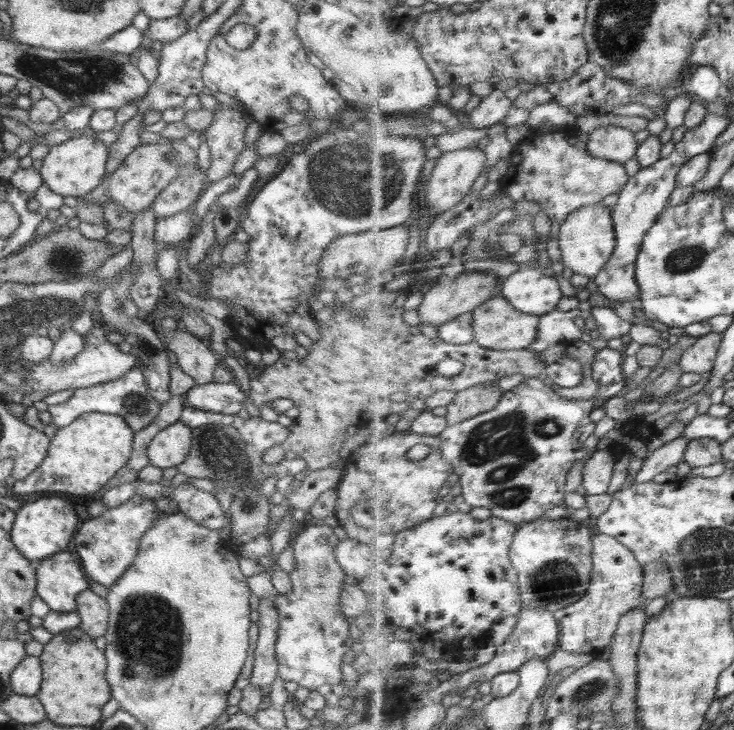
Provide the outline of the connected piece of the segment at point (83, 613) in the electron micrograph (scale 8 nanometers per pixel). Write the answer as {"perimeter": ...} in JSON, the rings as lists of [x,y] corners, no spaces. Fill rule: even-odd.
{"perimeter":[[[89,588],[76,595],[75,611],[80,615],[80,626],[93,639],[102,636],[108,626],[108,603]]]}

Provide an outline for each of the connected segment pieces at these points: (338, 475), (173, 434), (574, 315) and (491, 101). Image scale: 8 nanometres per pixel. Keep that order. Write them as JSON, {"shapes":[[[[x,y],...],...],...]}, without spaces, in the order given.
{"shapes":[[[[329,467],[309,471],[301,485],[286,496],[286,503],[293,508],[308,511],[322,492],[335,489],[343,478],[343,469]]],[[[176,422],[160,430],[146,450],[149,464],[156,468],[172,469],[178,467],[190,453],[192,445],[191,428]]],[[[553,310],[541,316],[541,333],[538,340],[529,346],[534,352],[543,353],[553,346],[566,343],[569,340],[582,338],[582,332],[587,328],[580,321],[582,310]]],[[[495,89],[482,104],[469,116],[474,129],[489,128],[494,124],[503,123],[514,102],[506,96],[506,91]]]]}

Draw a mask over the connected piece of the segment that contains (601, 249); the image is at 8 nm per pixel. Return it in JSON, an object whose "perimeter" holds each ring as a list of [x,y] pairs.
{"perimeter":[[[603,202],[575,210],[561,224],[559,232],[563,264],[574,269],[576,273],[591,276],[592,280],[601,273],[617,249],[617,227],[615,226],[614,211],[608,206],[604,206]]]}

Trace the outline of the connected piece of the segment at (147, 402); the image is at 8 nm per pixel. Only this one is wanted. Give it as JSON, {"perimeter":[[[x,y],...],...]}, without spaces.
{"perimeter":[[[133,368],[118,380],[102,382],[98,385],[90,386],[90,388],[75,389],[70,400],[63,404],[56,404],[56,406],[48,406],[48,412],[52,415],[51,424],[59,428],[69,426],[82,414],[98,412],[116,414],[124,418],[132,431],[140,432],[147,428],[150,422],[154,422],[154,418],[158,416],[161,408],[162,405],[148,391],[143,372],[140,368]]]}

